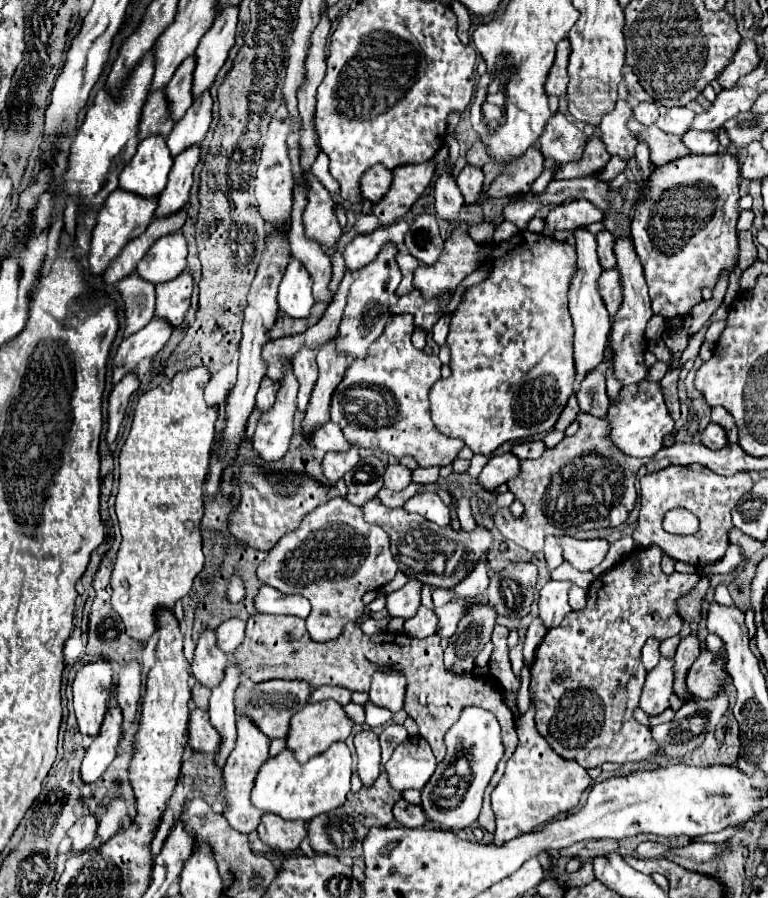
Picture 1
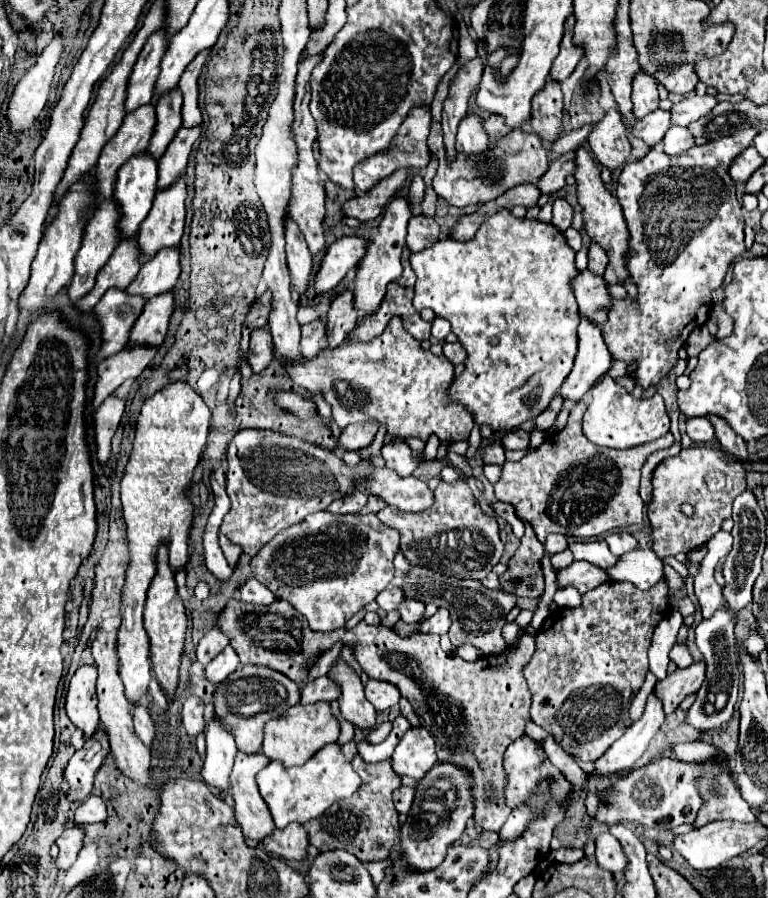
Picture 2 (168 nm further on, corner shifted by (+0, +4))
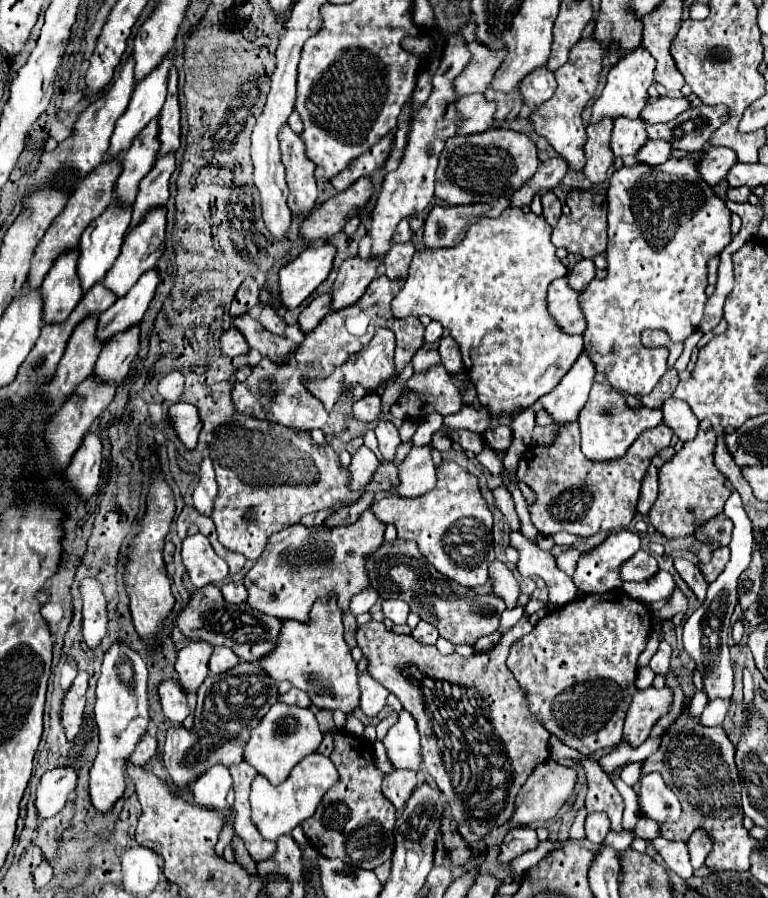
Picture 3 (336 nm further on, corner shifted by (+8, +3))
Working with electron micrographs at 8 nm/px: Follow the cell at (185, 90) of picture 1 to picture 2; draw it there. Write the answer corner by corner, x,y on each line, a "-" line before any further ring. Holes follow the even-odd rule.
179,88
171,90
169,94
161,96
157,108
157,124
153,128
153,140
149,142
149,152
153,152
155,160
159,160
181,128
181,92

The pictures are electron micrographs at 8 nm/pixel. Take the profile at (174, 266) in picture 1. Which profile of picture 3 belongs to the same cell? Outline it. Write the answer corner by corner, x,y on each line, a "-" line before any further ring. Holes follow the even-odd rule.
157,269
145,271
123,297
119,297
105,313
99,315
97,329
99,339
109,341
115,333
137,325
143,319
149,303
153,301
157,285
159,285

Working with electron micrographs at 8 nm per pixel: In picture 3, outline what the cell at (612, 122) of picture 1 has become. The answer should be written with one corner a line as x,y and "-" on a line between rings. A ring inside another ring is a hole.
605,119
597,125
587,127
587,143
583,147
587,161
585,161
583,173
595,185
599,185
607,179
607,171
615,161
615,155
609,147
611,131
613,131
613,119

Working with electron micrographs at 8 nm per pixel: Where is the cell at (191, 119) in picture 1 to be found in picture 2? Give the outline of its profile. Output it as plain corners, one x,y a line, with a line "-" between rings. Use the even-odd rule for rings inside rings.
179,128
177,136
165,150
157,166
157,190
169,188
175,180
185,176
187,158
193,142
201,136
201,128

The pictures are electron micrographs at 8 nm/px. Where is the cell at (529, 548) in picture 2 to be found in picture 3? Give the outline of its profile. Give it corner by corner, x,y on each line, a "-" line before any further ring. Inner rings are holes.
501,485
493,491
493,497
495,497
495,507
505,515
505,519
509,521
511,529
513,531
521,531
521,519
515,511
515,503
513,503
513,497
509,495
509,491

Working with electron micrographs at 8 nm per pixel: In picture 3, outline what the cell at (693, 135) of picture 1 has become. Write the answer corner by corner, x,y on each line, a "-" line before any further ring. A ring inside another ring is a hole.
655,139
655,141
647,141
641,151
637,153
637,161
639,163
647,163
647,165
661,165
663,161
667,161
671,157
671,145
665,139

